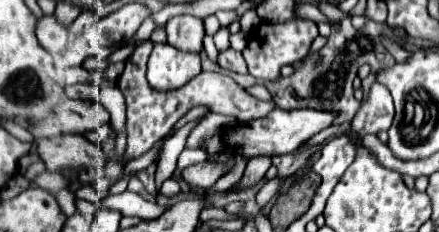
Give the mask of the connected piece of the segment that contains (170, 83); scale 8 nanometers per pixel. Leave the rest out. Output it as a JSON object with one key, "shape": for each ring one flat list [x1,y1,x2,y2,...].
{"shape":[[154,43,148,61,148,83,160,91,182,87,188,79,202,71,201,57,192,51,182,51,170,43]]}

